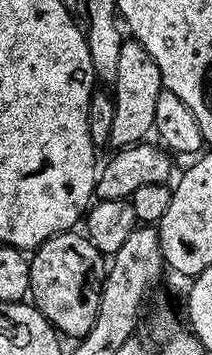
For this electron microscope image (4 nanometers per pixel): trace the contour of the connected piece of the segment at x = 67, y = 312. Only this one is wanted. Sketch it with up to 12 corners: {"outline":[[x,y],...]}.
{"outline":[[65,230],[29,260],[29,297],[62,336],[98,314],[107,263]]}

